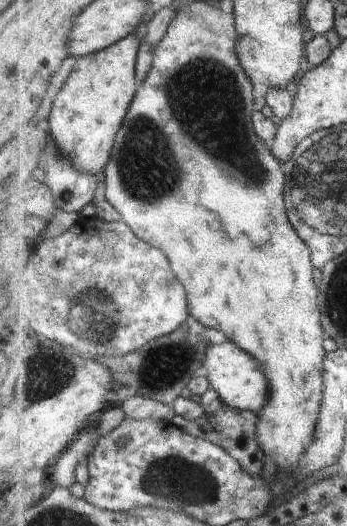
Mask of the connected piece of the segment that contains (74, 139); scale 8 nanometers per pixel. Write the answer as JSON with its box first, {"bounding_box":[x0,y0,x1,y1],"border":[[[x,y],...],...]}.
{"bounding_box":[50,33,142,175],"border":[[[133,33],[100,53],[79,59],[58,95],[50,100],[51,135],[80,171],[99,175],[112,161],[121,127],[140,94],[137,77],[142,43]]]}

